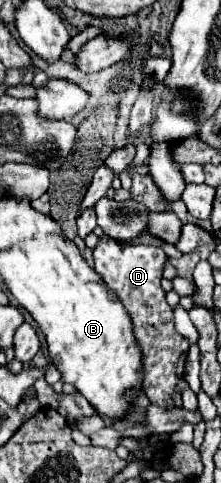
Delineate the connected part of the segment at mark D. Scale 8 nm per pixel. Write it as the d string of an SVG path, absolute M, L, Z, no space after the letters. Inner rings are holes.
M102 237L94 247L96 273L118 295L118 299L132 317L134 337L142 349L144 391L152 405L174 409L174 391L180 379L184 379L190 343L174 329L172 307L166 303L164 291L160 287L162 267L166 259L168 257L160 247L142 243L120 243L110 237Z

